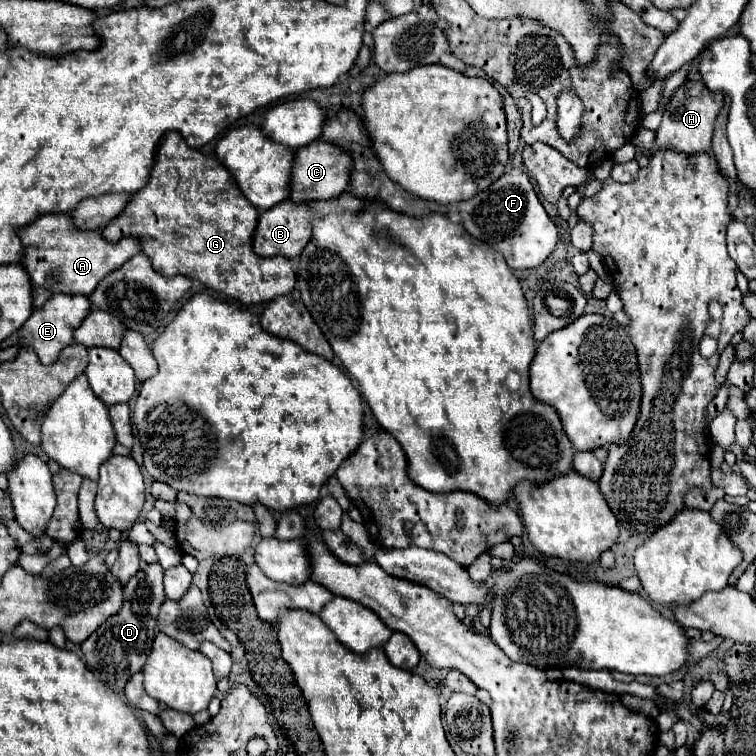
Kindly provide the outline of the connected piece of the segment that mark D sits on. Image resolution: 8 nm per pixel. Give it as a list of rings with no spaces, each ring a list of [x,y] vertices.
[[[149,563],[139,569],[123,587],[123,607],[111,619],[107,619],[87,641],[81,643],[87,667],[91,673],[115,693],[121,693],[131,675],[143,669],[147,655],[155,639],[155,619],[159,605],[165,601],[163,593],[163,569],[159,563]]]

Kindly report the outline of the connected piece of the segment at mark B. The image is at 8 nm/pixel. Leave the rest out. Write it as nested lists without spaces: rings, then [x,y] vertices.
[[[343,193],[337,199],[331,201],[309,201],[309,203],[291,203],[291,201],[281,201],[275,207],[263,211],[259,215],[259,223],[253,235],[253,251],[259,257],[287,257],[287,259],[295,259],[303,247],[309,243],[311,239],[311,223],[313,219],[325,217],[329,213],[343,213],[343,211],[359,211],[363,207],[363,199],[351,195],[351,193]]]

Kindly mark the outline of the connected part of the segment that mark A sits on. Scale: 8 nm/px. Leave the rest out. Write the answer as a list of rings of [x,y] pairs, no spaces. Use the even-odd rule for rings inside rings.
[[[47,213],[17,231],[21,245],[25,249],[21,265],[33,285],[33,309],[43,307],[43,303],[55,295],[91,295],[97,283],[119,269],[127,259],[137,255],[139,243],[135,237],[125,237],[119,243],[107,243],[99,231],[79,231],[73,227],[69,213]],[[53,277],[53,285],[49,281]]]

